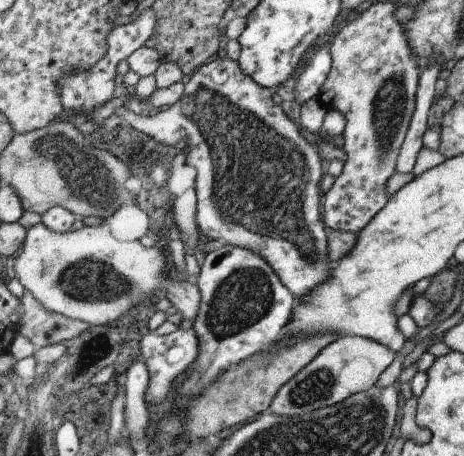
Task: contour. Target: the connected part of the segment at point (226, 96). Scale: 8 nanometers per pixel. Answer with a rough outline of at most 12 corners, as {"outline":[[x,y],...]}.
{"outline":[[227,57],[120,120],[197,171],[204,239],[329,278],[318,150]]}

